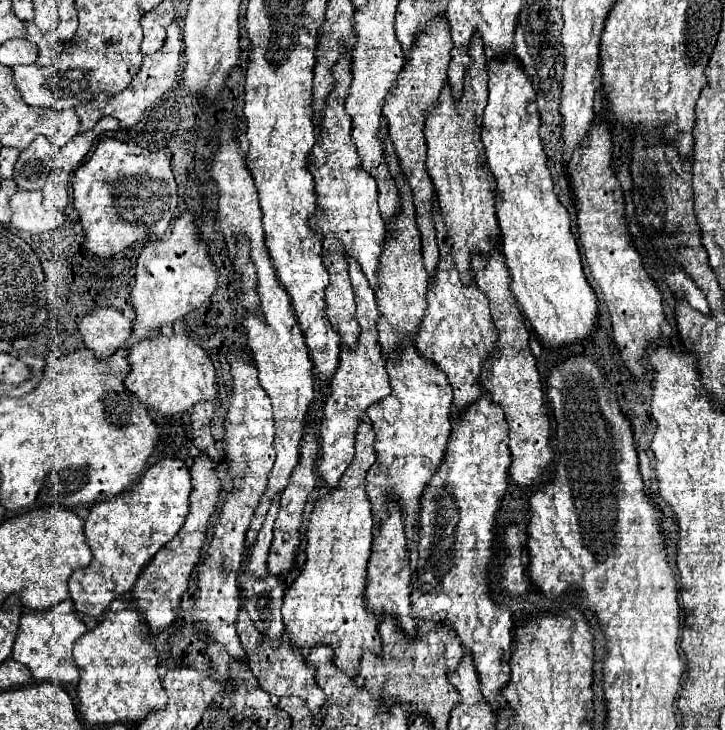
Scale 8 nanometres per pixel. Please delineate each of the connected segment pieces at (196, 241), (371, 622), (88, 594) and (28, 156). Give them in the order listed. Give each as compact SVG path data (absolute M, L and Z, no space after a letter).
M187 210L175 220L165 240L149 242L143 248L137 264L135 286L131 290L131 302L137 312L137 330L133 332L127 344L135 344L143 338L155 336L159 328L173 324L191 310L197 310L215 292L219 272L213 260L209 258L207 244L201 240L195 228L195 216L191 210Z
M363 422L359 426L357 438L355 438L355 458L349 464L349 468L343 472L337 490L331 490L323 500L315 504L315 510L311 514L309 526L307 526L307 560L297 576L297 580L289 586L283 598L283 622L289 640L297 648L311 648L315 644L327 644L333 648L335 664L343 668L349 676L357 676L357 666L361 660L363 650L371 650L373 654L381 652L381 638L377 632L379 620L373 616L373 612L367 610L365 604L365 588L367 588L367 564L373 544L373 516L371 516L371 504L365 494L365 476L369 468L375 462L375 450L373 450L375 434L371 430L369 422Z
M165 458L165 460L159 460L155 466L151 466L141 476L141 480L137 484L129 486L123 494L91 506L87 522L85 522L85 538L93 552L93 562L87 568L75 570L73 576L69 578L69 592L75 602L75 610L79 614L99 618L115 598L119 598L121 594L129 592L135 586L143 568L153 560L153 554L161 546L165 546L183 526L183 522L189 514L187 500L191 496L191 490L193 490L191 474L189 474L189 468L185 466L185 462L177 460L177 458Z
M37 136L25 148L15 164L13 180L23 190L41 190L51 174L51 160L55 148L45 136Z

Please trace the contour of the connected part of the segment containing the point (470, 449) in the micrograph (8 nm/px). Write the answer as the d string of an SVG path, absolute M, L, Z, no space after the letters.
M483 394L475 404L469 406L467 412L455 416L453 414L453 434L451 442L447 444L447 454L443 466L427 484L427 492L421 496L421 514L419 514L419 562L417 570L413 572L413 616L431 622L449 622L461 644L467 652L473 654L475 668L481 680L481 692L485 700L493 706L505 706L501 698L501 688L507 684L509 678L509 664L507 658L511 656L511 628L513 628L513 614L509 608L493 602L489 590L489 568L493 562L493 542L495 542L495 522L501 508L501 500L507 490L507 470L511 466L509 454L509 428L505 424L503 412L495 406L487 394Z

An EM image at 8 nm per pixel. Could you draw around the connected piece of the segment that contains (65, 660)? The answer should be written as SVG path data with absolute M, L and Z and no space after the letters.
M53 610L47 612L29 612L21 618L17 640L13 646L13 660L25 664L31 670L31 676L39 682L51 680L51 682L77 682L79 680L79 668L73 662L71 650L75 640L87 632L87 626L81 618L77 618L75 612L59 614Z

